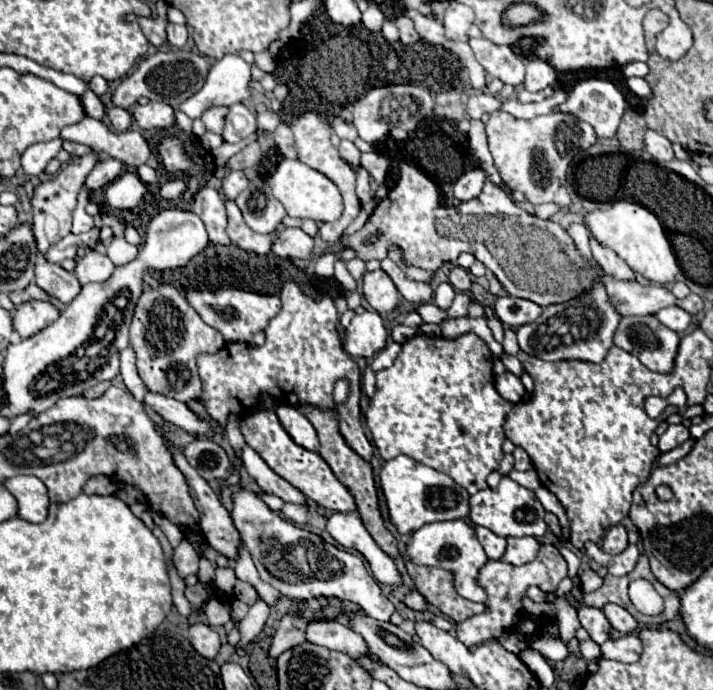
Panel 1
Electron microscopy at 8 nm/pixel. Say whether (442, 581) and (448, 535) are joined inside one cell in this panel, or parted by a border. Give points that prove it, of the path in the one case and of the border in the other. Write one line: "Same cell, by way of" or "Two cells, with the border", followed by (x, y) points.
Two cells, with the border (406, 558), (420, 566), (442, 568), (442, 570), (451, 572), (454, 588), (462, 598), (472, 602), (484, 603)

